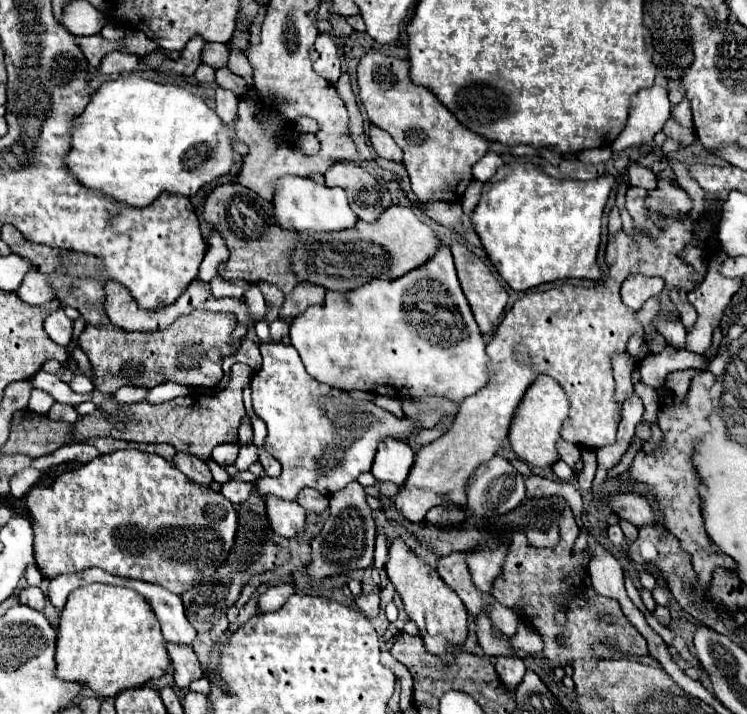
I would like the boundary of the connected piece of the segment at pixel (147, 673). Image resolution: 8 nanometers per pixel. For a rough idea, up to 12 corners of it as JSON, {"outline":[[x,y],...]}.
{"outline":[[139,592],[69,594],[57,674],[103,698],[161,678],[167,644]]}

